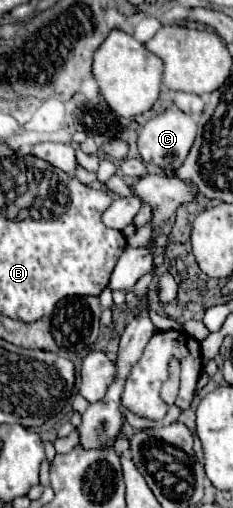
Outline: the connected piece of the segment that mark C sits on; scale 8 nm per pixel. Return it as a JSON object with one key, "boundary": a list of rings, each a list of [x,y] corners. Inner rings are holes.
{"boundary":[[[170,108],[164,114],[146,122],[144,130],[140,130],[140,134],[138,134],[138,150],[144,158],[144,162],[160,166],[162,170],[178,170],[182,166],[182,162],[186,160],[186,156],[194,144],[194,138],[196,138],[194,118],[184,114],[178,108]]]}

